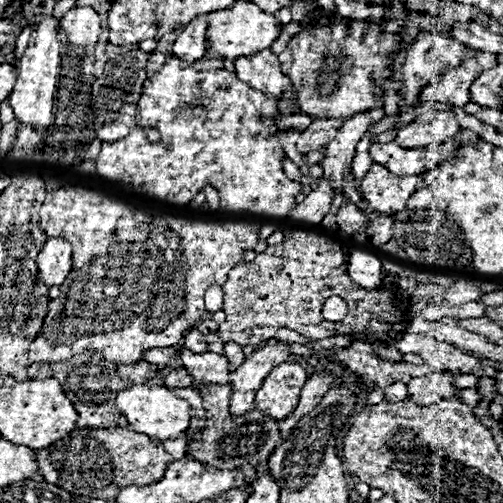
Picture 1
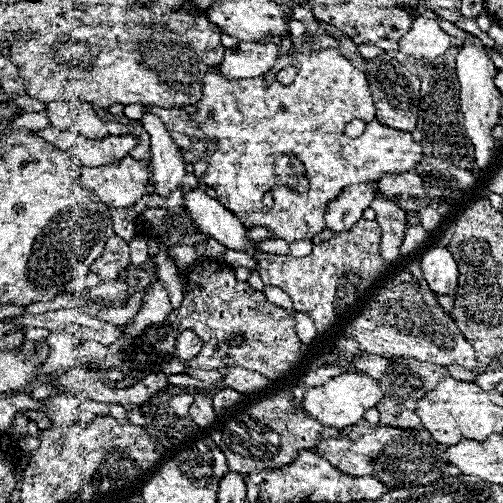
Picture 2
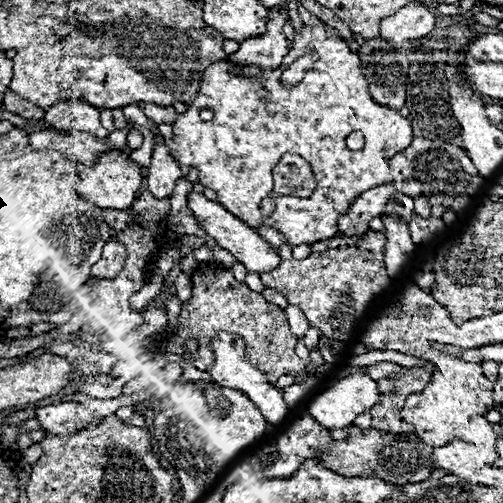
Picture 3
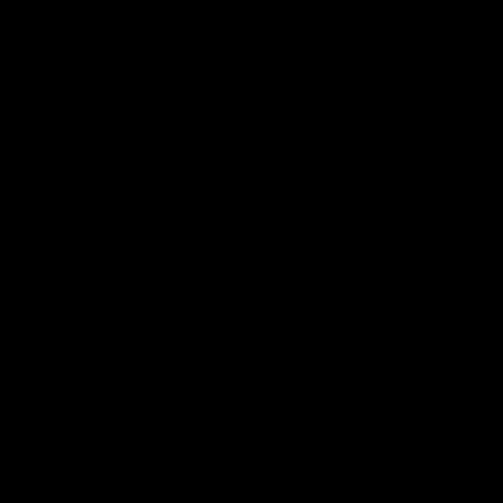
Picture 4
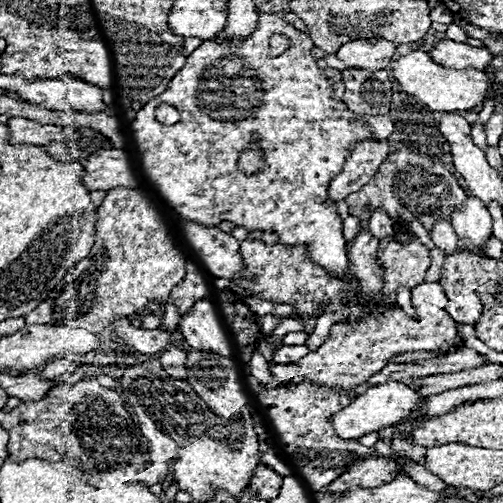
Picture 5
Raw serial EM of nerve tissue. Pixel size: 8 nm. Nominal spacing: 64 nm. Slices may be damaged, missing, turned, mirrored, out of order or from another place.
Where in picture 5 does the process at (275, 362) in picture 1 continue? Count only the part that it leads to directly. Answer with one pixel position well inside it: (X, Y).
(207, 327)

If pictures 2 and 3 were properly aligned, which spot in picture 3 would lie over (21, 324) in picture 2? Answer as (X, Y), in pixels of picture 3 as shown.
(33, 340)

